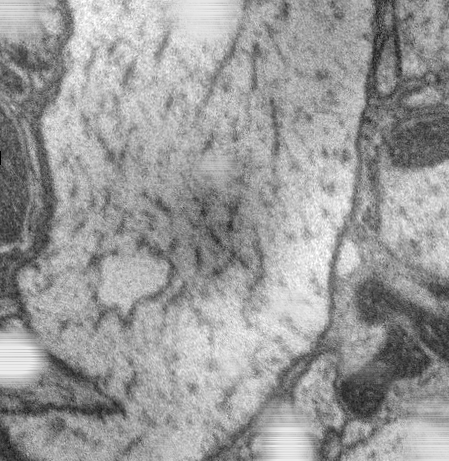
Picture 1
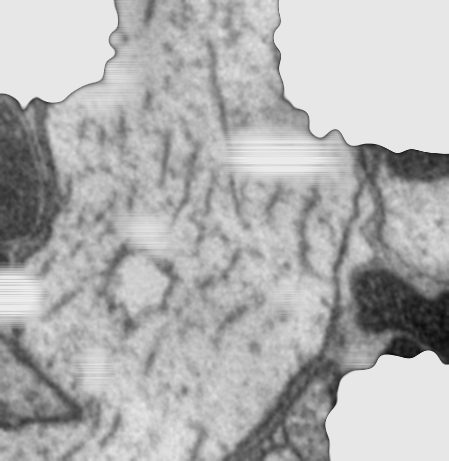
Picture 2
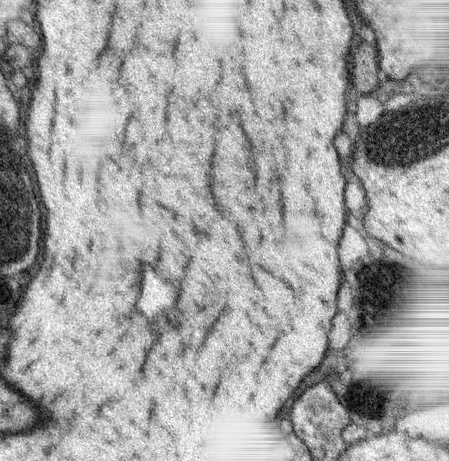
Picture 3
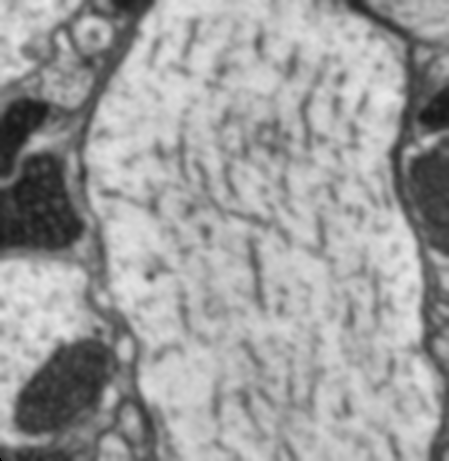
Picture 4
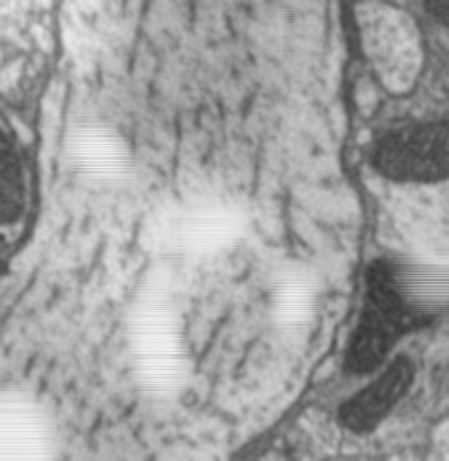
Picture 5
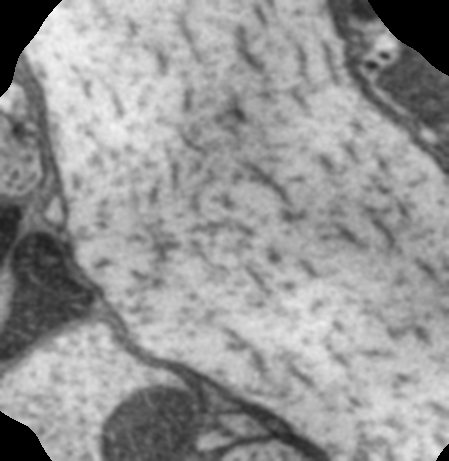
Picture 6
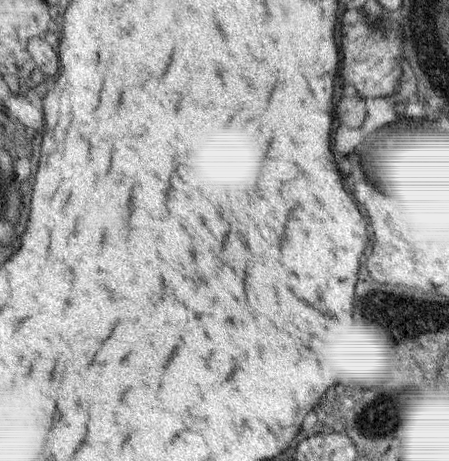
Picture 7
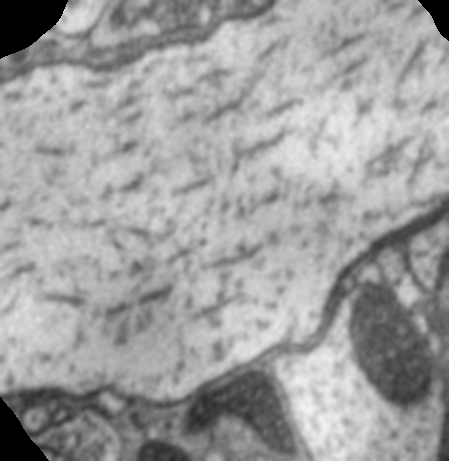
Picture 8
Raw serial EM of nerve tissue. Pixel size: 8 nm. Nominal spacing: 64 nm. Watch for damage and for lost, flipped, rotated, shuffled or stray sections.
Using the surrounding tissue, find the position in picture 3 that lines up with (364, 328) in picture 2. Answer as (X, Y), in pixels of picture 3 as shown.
(369, 322)

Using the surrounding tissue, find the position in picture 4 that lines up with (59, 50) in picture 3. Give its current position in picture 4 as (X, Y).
(412, 350)

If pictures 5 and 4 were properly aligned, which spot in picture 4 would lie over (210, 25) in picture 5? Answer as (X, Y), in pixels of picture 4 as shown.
(303, 416)

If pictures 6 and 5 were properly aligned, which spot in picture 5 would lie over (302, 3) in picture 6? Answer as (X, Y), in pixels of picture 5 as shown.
(0, 311)

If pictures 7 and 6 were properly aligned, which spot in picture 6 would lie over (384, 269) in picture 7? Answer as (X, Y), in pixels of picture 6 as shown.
(92, 327)

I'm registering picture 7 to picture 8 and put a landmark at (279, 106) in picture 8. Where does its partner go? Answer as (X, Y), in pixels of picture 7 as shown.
(149, 109)

